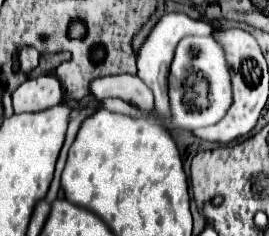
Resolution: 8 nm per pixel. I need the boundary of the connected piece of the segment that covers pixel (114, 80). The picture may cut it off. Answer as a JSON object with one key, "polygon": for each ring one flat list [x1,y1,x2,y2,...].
{"polygon":[[114,75,114,77,104,77,106,81,98,79,90,85,90,91,96,99,104,97,120,97,126,103,138,107,138,109,152,109,154,107,154,95,148,87,146,95,146,85,138,75]]}

